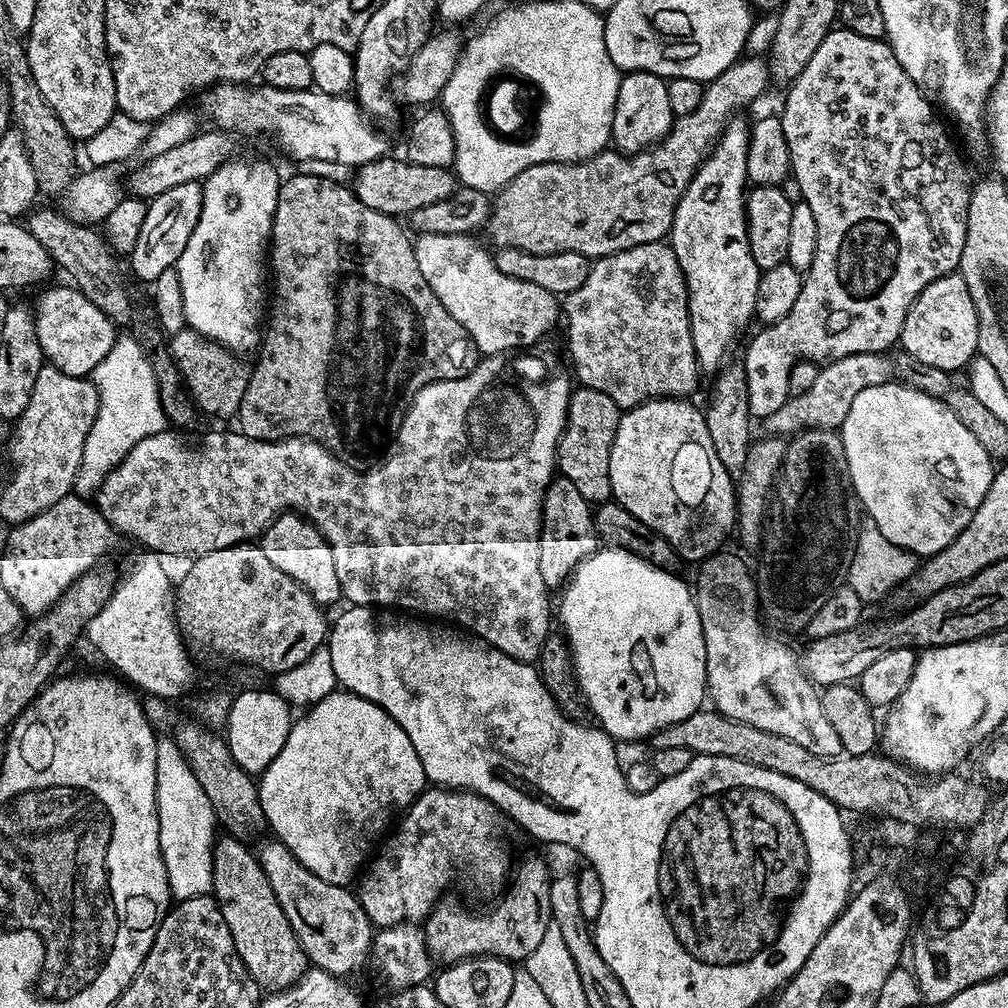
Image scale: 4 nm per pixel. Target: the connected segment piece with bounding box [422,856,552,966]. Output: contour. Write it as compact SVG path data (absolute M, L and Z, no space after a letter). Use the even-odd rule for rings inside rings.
M528 856L521 864L519 861L515 865L514 875L507 885L507 888L509 887L508 893L506 893L506 888L503 895L495 901L497 904L489 912L468 912L467 906L458 897L452 896L453 894L441 896L440 901L432 907L429 916L422 921L424 941L433 961L447 966L457 964L460 960L474 960L477 956L493 956L509 962L517 962L516 960L524 962L537 949L538 942L545 937L546 928L552 923L552 911L550 910L551 885L547 862L540 856Z

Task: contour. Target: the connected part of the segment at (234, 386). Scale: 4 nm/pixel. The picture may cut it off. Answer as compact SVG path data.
M187 326L170 337L170 355L180 372L183 387L187 388L193 404L203 415L205 412L208 416L235 417L239 413L250 371L249 365L240 361L243 359Z

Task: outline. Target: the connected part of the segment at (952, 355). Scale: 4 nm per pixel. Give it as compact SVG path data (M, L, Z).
M954 271L949 276L938 278L926 286L918 294L918 298L910 306L906 314L906 322L902 322L902 330L898 341L899 347L908 355L912 355L919 362L926 362L929 366L936 366L951 374L967 369L968 364L978 352L978 314L974 310L974 298L970 298L970 290L961 278L959 271Z

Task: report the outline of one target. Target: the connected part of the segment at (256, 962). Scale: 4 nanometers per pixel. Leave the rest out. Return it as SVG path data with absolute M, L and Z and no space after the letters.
M227 834L221 835L212 845L212 891L216 905L222 910L222 918L226 918L226 926L230 926L230 934L234 938L234 946L246 966L246 970L255 979L261 989L269 993L283 992L293 987L310 967L310 961L286 914L282 914L282 906L278 906L278 898L274 890L270 890L270 882L266 882L266 874L262 870L257 853L247 848L243 839Z

